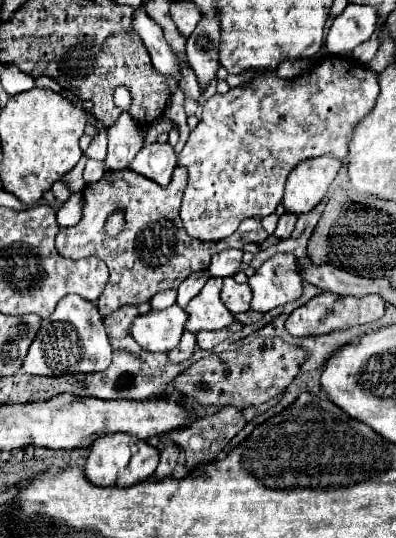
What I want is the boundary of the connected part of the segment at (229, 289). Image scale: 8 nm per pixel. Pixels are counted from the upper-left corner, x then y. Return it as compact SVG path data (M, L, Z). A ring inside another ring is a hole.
M225 277L223 281L223 291L221 291L221 301L225 303L225 307L237 315L241 311L251 309L251 289L249 285L239 285L233 277Z

